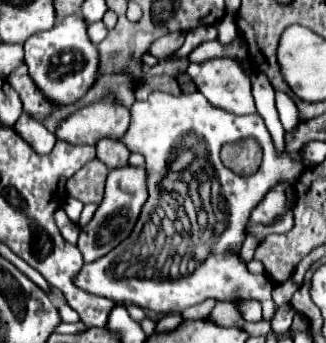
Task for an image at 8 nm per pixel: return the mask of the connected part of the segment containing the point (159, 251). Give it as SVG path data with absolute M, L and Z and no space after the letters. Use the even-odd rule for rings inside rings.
M154 90L148 100L134 102L130 114L130 126L120 140L130 152L138 152L146 158L150 196L134 232L110 254L84 264L74 284L90 294L116 300L118 304L136 304L144 310L164 314L184 312L188 306L200 304L206 298L220 302L252 298L262 302L264 320L270 320L276 310L270 296L272 282L250 274L240 256L232 254L228 248L240 250L250 212L260 204L262 196L266 196L274 184L294 184L306 166L300 160L292 160L288 152L276 152L260 114L236 116L218 110L202 98L200 92L172 96ZM248 136L258 138L264 158L256 174L238 176L222 164L220 148L226 142ZM188 214L202 214L200 232L192 230Z

